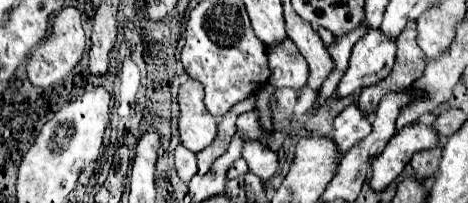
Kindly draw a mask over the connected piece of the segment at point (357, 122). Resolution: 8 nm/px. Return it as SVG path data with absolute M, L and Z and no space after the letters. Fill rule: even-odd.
M357 104L347 106L337 118L335 118L335 134L331 136L339 148L341 154L345 154L355 142L363 140L371 130L369 118L361 112Z

